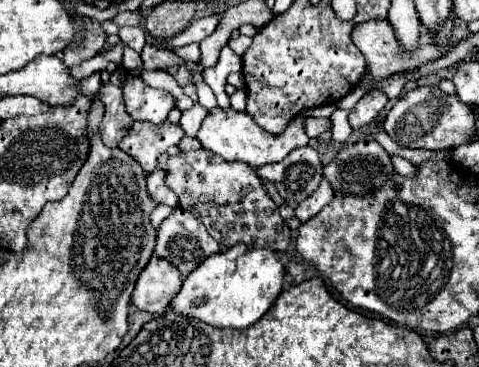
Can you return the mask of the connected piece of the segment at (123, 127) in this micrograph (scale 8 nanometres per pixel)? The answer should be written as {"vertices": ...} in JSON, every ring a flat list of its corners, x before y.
{"vertices":[[102,84,96,96,104,102,104,122,100,126,102,140,106,146,114,148,128,134,134,120,128,116,124,108,122,88,112,86,112,84]]}

